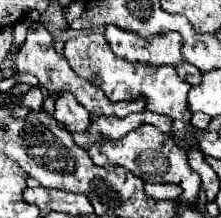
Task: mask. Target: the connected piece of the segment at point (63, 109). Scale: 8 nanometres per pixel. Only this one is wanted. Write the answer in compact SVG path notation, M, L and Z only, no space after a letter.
M67 92L57 98L53 116L69 132L81 132L85 126L89 126L89 112Z

